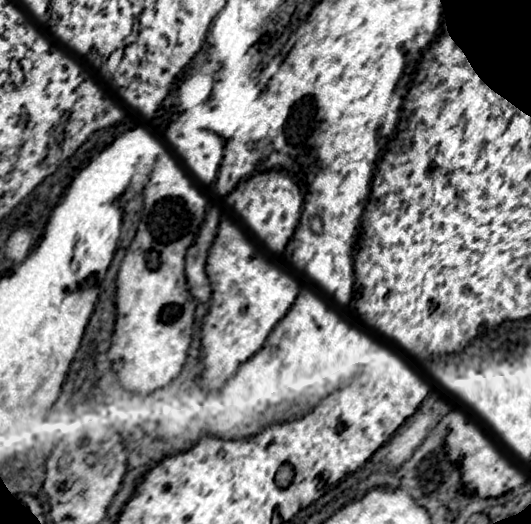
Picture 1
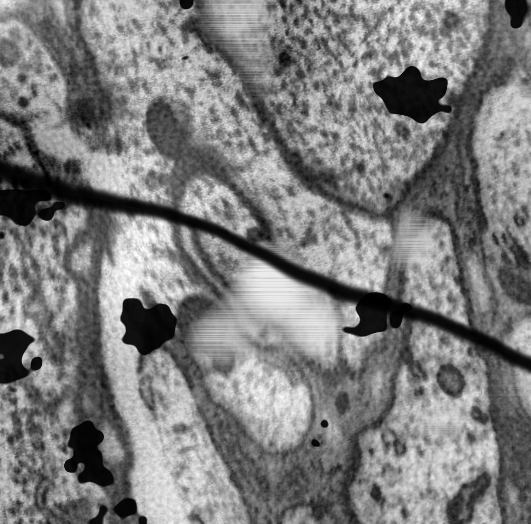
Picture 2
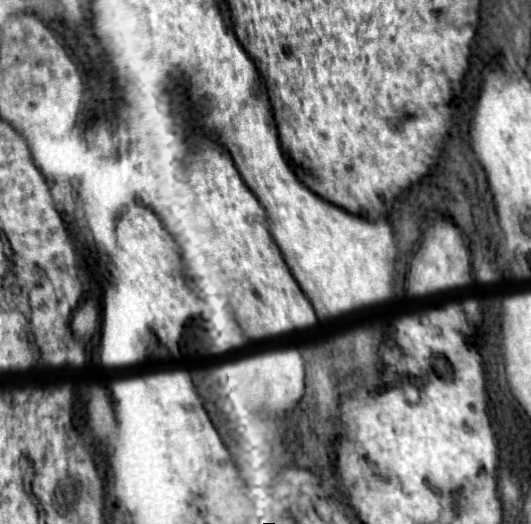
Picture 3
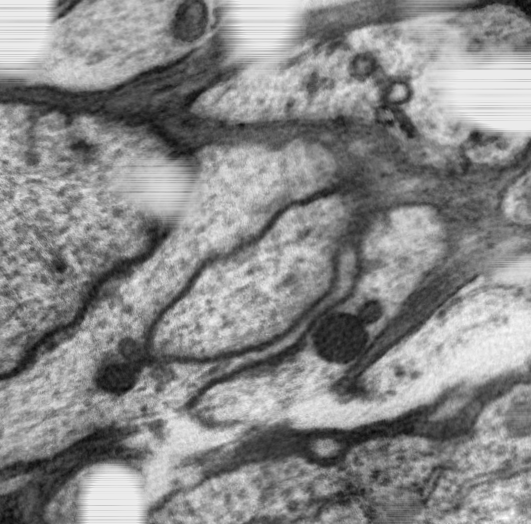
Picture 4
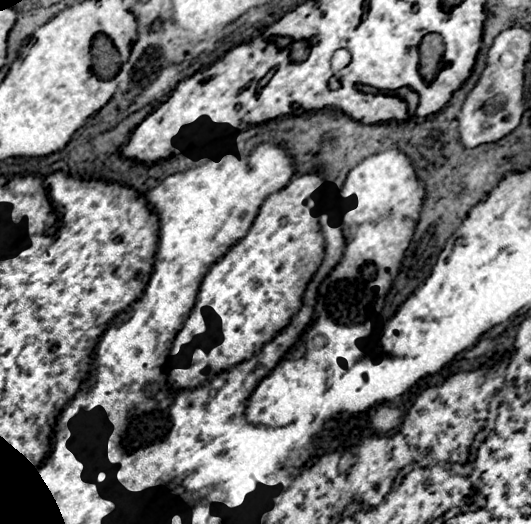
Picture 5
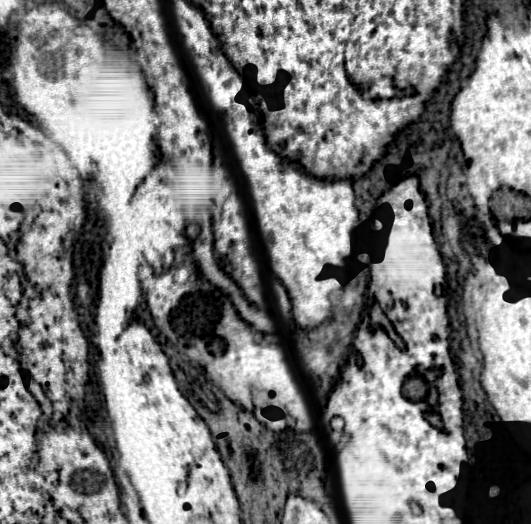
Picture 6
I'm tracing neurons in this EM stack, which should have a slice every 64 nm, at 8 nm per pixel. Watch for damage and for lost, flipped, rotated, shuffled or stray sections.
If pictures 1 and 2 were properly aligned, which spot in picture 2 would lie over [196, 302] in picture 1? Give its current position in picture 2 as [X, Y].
[274, 350]

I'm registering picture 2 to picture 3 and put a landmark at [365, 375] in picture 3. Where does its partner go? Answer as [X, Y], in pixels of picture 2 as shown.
[373, 395]

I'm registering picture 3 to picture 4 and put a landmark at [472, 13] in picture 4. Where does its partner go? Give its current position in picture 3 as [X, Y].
[487, 487]

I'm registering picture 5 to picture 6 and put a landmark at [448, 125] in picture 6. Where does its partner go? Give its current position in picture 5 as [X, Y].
[65, 151]

